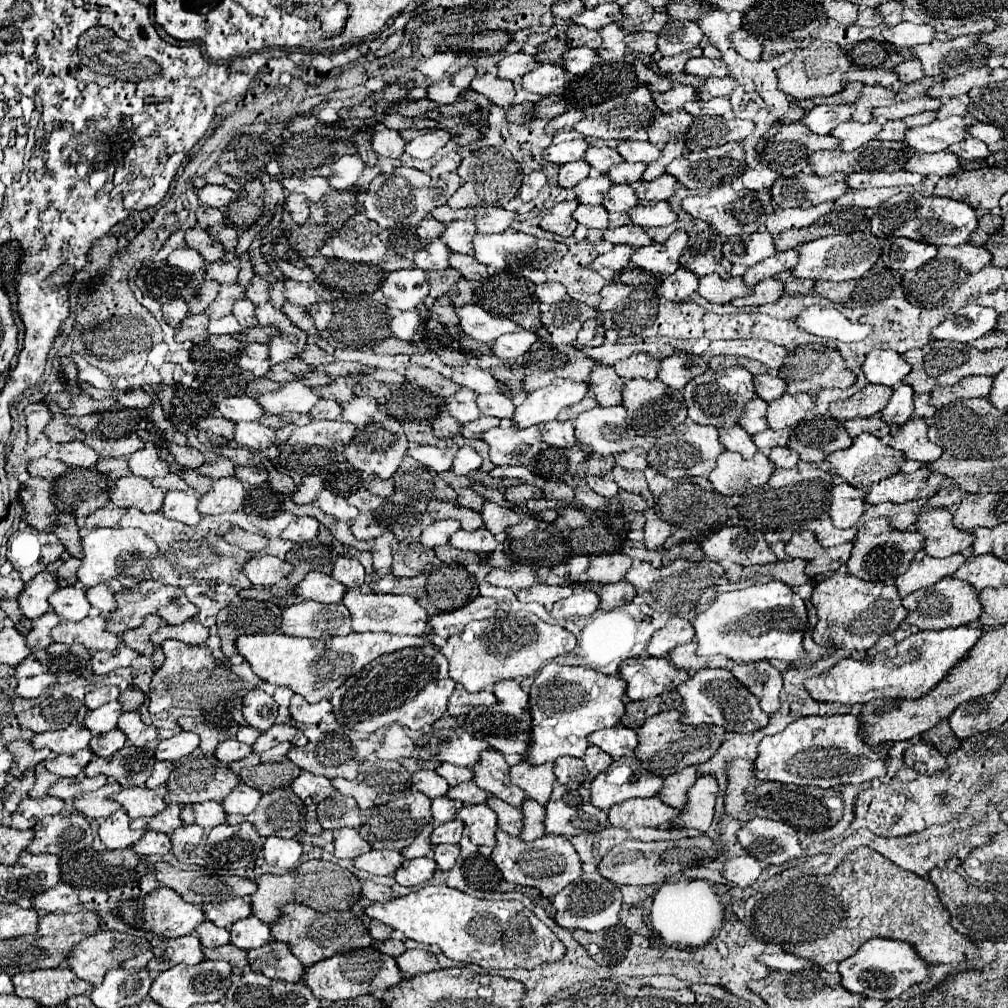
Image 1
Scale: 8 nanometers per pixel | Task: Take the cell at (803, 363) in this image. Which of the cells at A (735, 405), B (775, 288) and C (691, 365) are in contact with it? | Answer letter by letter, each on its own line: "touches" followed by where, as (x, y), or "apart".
A: apart
B: apart
C: apart

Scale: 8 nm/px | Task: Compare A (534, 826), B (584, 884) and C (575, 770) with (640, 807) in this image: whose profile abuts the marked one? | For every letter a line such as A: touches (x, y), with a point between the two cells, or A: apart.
A: apart
B: apart
C: apart

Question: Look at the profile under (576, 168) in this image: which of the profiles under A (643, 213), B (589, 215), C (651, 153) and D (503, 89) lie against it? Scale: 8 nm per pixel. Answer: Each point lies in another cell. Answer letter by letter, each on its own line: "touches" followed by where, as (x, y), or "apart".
A: apart
B: apart
C: apart
D: apart

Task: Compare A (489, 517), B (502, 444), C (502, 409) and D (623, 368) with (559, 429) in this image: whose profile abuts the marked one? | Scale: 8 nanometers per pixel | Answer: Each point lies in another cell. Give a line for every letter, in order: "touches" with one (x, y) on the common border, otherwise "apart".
A: apart
B: touches (540, 433)
C: apart
D: apart

